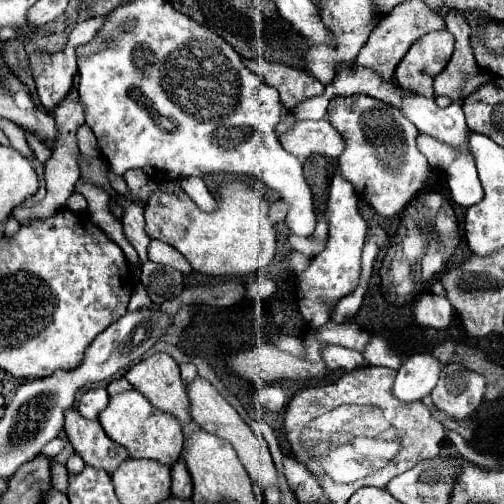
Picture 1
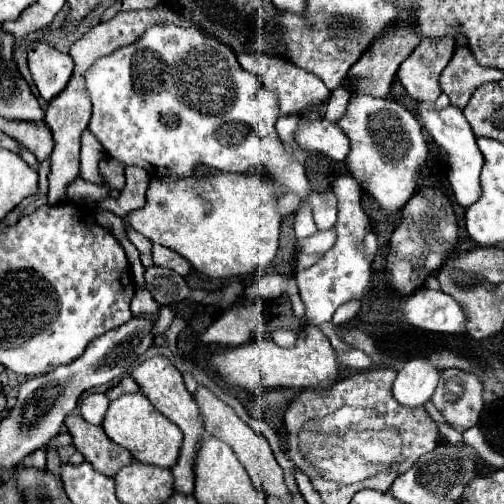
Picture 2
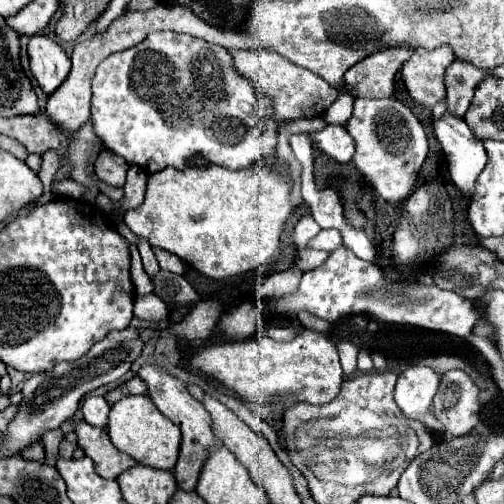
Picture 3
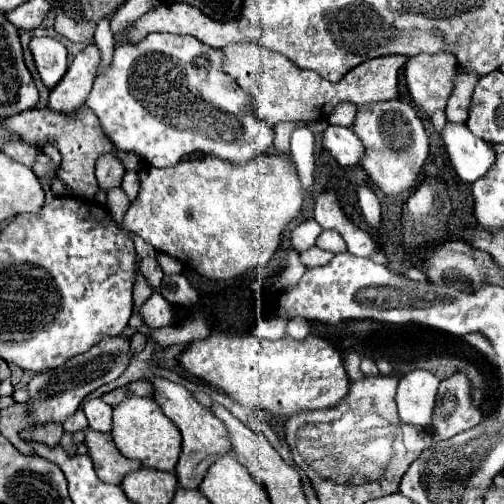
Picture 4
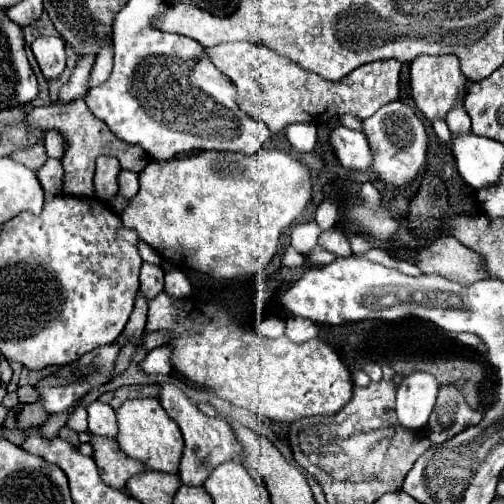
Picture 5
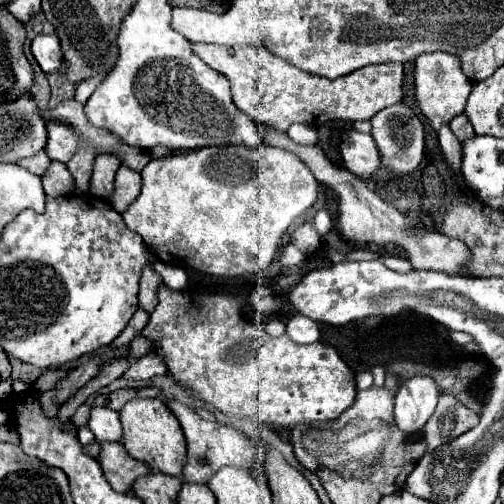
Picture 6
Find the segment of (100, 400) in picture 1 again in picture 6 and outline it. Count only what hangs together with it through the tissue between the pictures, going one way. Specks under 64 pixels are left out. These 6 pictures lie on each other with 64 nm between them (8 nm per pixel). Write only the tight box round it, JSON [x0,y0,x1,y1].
[88,406,122,442]

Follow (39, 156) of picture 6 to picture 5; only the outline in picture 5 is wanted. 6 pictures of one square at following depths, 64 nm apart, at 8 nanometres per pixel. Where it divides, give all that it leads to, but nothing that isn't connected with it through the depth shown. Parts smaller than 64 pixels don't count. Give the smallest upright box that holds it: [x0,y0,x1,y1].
[10,142,46,170]

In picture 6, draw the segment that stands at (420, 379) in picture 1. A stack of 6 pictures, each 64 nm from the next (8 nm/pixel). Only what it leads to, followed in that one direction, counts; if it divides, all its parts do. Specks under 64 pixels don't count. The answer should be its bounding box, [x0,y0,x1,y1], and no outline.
[394,376,438,434]

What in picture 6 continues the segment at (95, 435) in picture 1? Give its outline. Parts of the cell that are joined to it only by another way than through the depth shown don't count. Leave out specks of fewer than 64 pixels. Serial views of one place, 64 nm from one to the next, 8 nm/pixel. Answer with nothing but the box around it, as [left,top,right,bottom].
[98,442,150,492]

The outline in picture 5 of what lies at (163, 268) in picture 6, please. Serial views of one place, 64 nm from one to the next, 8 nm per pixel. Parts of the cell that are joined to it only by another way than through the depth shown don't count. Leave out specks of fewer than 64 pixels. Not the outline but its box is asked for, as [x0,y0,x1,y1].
[164,270,192,300]

